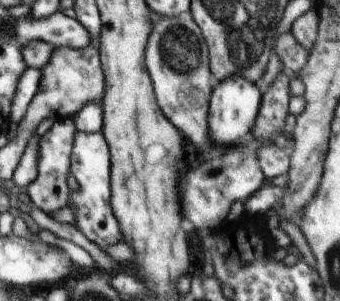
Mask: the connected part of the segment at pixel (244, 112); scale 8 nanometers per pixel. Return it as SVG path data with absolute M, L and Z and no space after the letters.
M231 75L225 81L221 81L213 88L210 103L207 105L207 127L211 129L211 139L219 147L230 148L237 146L239 142L252 134L255 127L255 119L259 115L262 94L258 85L251 81Z

